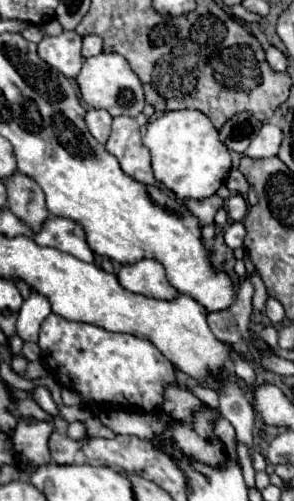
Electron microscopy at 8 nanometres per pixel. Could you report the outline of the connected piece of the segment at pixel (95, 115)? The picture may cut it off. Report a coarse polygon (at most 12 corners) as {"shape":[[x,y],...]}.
{"shape":[[89,109],[85,123],[89,133],[105,143],[113,117],[103,109]]}

